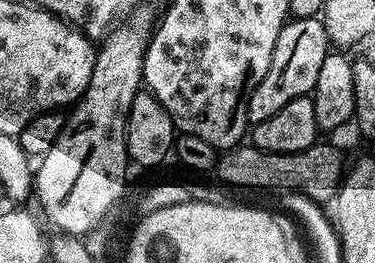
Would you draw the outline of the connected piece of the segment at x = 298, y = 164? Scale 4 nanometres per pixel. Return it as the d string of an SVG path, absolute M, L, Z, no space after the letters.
M316 142L308 150L299 152L262 152L253 146L232 148L221 153L216 176L238 188L280 188L286 192L302 193L317 202L330 202L344 175L344 163L332 145L322 143Z

